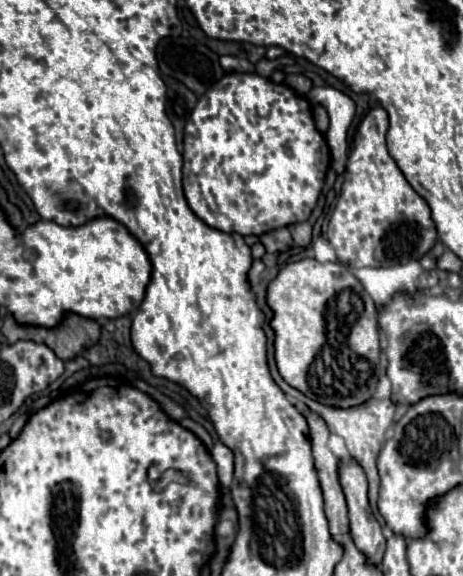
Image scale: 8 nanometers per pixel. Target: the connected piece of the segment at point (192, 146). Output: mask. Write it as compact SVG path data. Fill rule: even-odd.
M229 72L225 74L221 80L217 80L217 84L213 84L213 88L209 92L205 92L195 110L191 112L191 118L185 126L185 140L183 140L183 188L185 188L185 198L191 206L191 210L211 228L223 230L223 232L237 232L241 236L247 234L255 234L261 236L269 230L281 228L281 226L289 226L295 222L305 222L321 194L323 182L325 182L325 174L329 168L329 146L325 136L321 136L321 132L315 126L315 118L313 118L313 110L311 104L305 96L295 94L293 88L285 86L285 84L275 84L255 72Z

